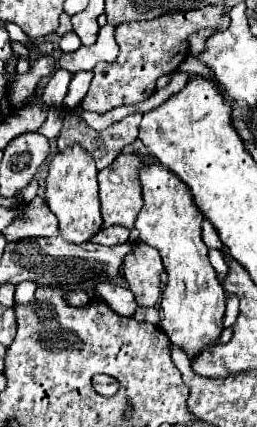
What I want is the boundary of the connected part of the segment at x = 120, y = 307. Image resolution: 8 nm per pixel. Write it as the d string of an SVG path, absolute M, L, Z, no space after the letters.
M102 281L96 285L98 295L104 299L104 303L108 303L108 307L120 315L134 315L136 311L136 301L130 289L124 289L120 285L114 285L110 281Z

